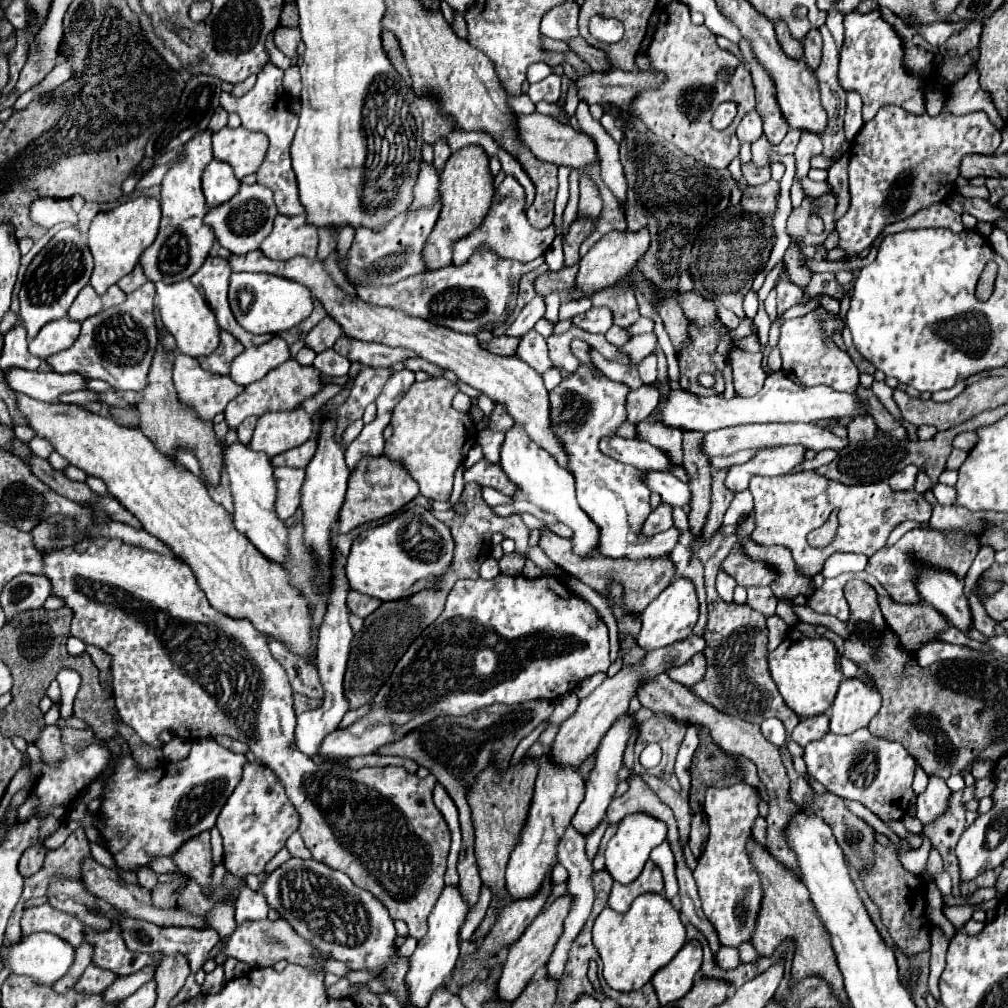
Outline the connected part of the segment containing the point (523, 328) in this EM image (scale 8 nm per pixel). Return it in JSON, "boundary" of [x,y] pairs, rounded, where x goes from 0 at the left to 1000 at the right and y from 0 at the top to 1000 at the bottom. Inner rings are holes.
{"boundary":[[[531,294],[519,308],[517,312],[513,313],[513,317],[503,325],[501,333],[513,333],[513,335],[519,335],[531,321],[533,317],[541,312],[541,300],[537,294]]]}

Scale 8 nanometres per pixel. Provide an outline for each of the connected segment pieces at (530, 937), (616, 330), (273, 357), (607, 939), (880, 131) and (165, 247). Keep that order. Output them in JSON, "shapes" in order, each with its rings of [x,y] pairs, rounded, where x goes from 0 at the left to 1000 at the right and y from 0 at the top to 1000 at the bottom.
{"shapes":[[[[557,889],[541,905],[537,905],[529,913],[529,917],[519,925],[519,929],[513,933],[513,937],[509,937],[509,940],[505,940],[503,954],[499,956],[497,970],[495,970],[493,982],[491,982],[491,986],[497,994],[509,994],[521,982],[521,978],[527,974],[531,962],[543,956],[543,952],[549,946],[549,940],[551,940],[551,937],[557,929],[559,913],[561,913],[563,907],[564,907],[564,889]]],[[[606,323],[604,329],[600,331],[600,335],[602,335],[602,339],[606,339],[608,343],[616,343],[616,341],[620,341],[620,339],[624,337],[624,331],[622,331],[618,325],[614,325],[614,323]]],[[[271,333],[267,339],[245,345],[239,353],[235,353],[229,361],[229,375],[239,383],[251,381],[287,355],[285,339],[279,333]]],[[[636,887],[620,907],[600,901],[592,909],[588,919],[588,937],[598,952],[600,974],[608,982],[626,984],[638,980],[648,966],[664,956],[676,938],[680,938],[680,919],[674,905],[658,887]]],[[[882,103],[876,105],[866,119],[862,119],[854,131],[848,135],[844,145],[844,163],[842,163],[842,208],[830,218],[832,244],[840,248],[842,254],[864,244],[870,232],[878,224],[898,218],[908,210],[922,206],[924,202],[941,198],[941,192],[947,190],[947,179],[951,177],[953,159],[959,153],[987,153],[993,143],[993,131],[983,123],[977,111],[967,111],[948,115],[934,109],[930,115],[922,113],[904,113],[894,105]]],[[[205,129],[199,131],[199,135],[188,139],[188,143],[182,147],[180,159],[174,161],[172,167],[162,177],[162,185],[160,185],[162,214],[158,222],[158,234],[140,252],[140,264],[150,280],[174,282],[186,278],[201,264],[203,256],[207,254],[207,248],[213,238],[213,230],[209,224],[201,222],[201,214],[205,212],[207,204],[199,190],[199,173],[209,159],[211,159],[209,131]]]]}

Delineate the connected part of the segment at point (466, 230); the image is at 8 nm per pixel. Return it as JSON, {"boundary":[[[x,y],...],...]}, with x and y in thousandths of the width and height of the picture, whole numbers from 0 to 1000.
{"boundary":[[[457,147],[457,151],[447,153],[441,167],[438,169],[436,218],[420,244],[420,258],[424,270],[447,262],[449,242],[477,224],[479,216],[485,210],[487,196],[489,196],[489,177],[485,173],[485,157],[481,157],[481,151],[477,151],[477,147]]]}

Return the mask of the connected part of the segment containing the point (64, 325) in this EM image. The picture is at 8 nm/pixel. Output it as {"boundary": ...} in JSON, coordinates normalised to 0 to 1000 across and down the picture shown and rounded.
{"boundary":[[[64,313],[61,317],[45,321],[45,325],[41,325],[41,329],[29,339],[29,349],[33,349],[39,355],[47,355],[72,343],[76,333],[78,333],[78,319]]]}

